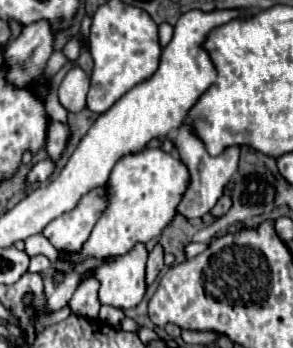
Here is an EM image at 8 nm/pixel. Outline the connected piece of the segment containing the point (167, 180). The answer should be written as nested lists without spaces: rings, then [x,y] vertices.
[[[142,148],[134,154],[122,156],[108,180],[110,194],[108,194],[108,208],[96,222],[88,242],[78,254],[70,254],[72,262],[82,262],[90,256],[104,258],[104,256],[122,256],[130,252],[138,242],[146,244],[162,234],[162,230],[174,220],[176,206],[182,200],[190,184],[190,172],[180,158],[164,152],[162,148]]]

